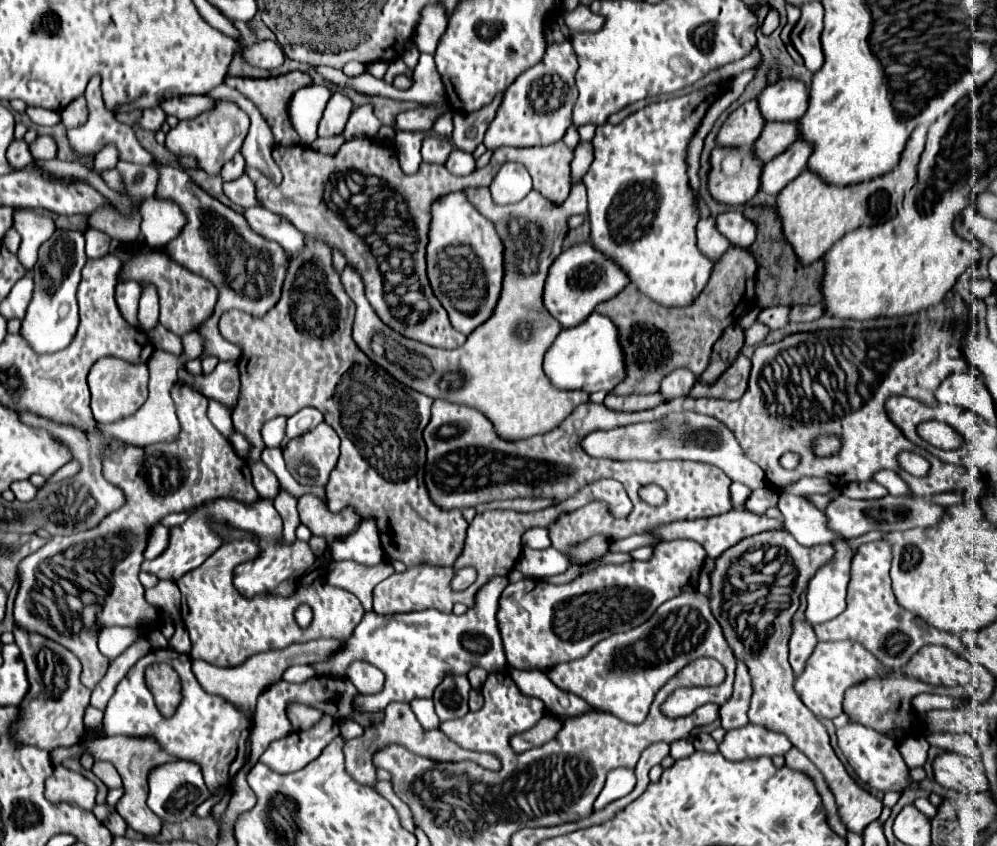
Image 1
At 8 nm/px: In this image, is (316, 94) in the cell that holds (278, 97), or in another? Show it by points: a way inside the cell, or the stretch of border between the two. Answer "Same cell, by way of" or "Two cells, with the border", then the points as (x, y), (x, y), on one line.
Two cells, with the border (299, 143), (298, 133), (292, 128), (288, 118), (287, 105), (296, 90), (309, 86), (312, 83)

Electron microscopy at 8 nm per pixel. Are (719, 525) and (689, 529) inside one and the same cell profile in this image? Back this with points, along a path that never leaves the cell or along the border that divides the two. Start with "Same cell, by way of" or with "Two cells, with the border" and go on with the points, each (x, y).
Same cell, by way of (721, 527), (719, 533)

